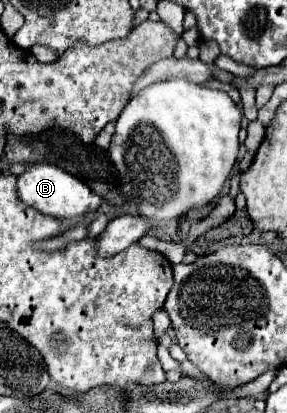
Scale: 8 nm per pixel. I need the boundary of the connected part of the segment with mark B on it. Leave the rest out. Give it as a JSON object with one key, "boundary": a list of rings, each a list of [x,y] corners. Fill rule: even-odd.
{"boundary":[[[46,162],[28,164],[26,170],[16,180],[16,192],[24,204],[32,206],[34,210],[38,210],[42,214],[54,216],[54,218],[80,216],[80,214],[96,210],[102,204],[102,198],[96,192],[92,192],[84,182],[80,182],[76,176],[64,172],[62,168],[46,164]]]}

